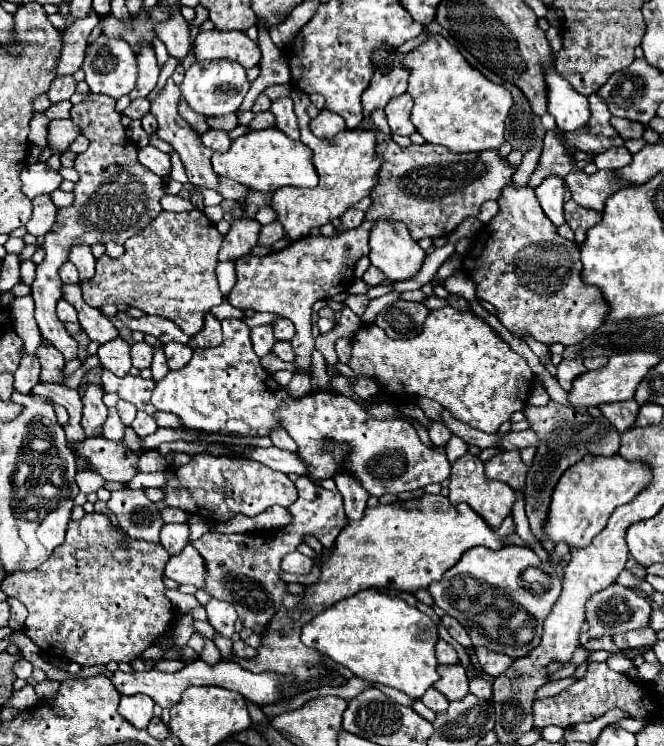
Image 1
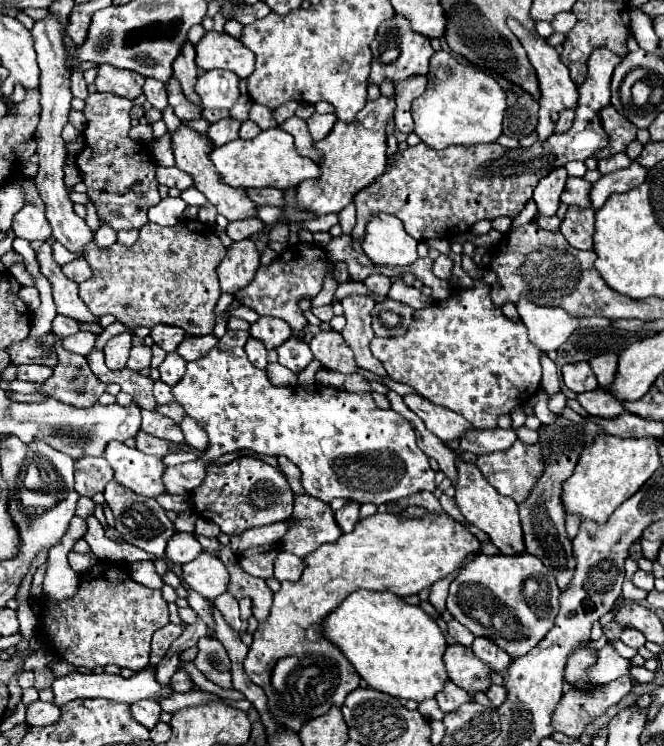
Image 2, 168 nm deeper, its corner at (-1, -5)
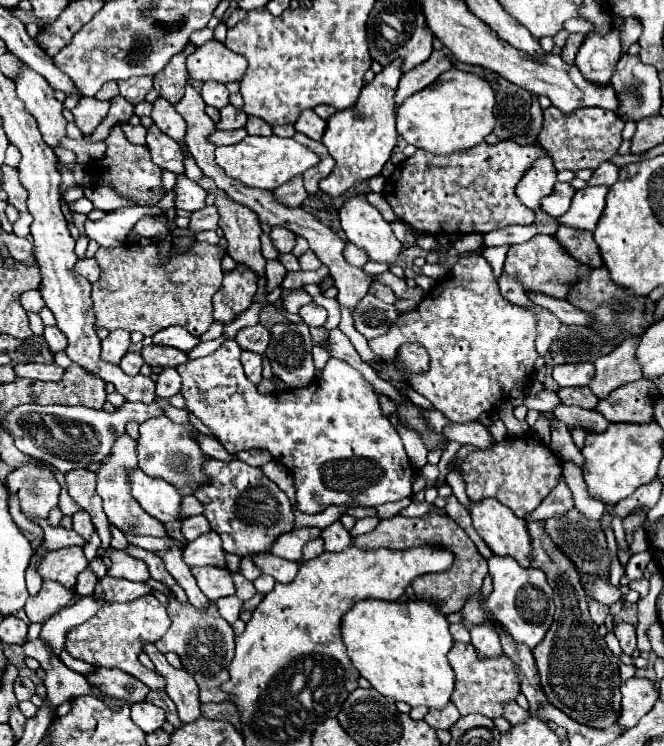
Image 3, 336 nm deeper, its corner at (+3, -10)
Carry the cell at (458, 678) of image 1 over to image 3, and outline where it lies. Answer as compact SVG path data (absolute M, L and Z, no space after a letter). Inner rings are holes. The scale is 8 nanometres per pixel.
M449 703L445 709L429 709L429 713L425 715L425 721L435 727L435 729L451 729L457 721L459 721L459 711L453 703Z

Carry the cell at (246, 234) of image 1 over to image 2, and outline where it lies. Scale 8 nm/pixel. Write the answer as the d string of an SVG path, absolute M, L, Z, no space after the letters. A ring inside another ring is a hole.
M239 240L227 248L225 258L217 266L217 276L221 282L221 290L235 294L239 288L247 286L259 268L259 250L253 240Z

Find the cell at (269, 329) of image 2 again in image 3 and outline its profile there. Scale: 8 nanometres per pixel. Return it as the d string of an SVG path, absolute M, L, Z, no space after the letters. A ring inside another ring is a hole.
M261 323L253 325L253 327L245 327L237 333L235 341L239 343L239 347L243 351L253 351L253 353L265 353L267 343L269 343L269 329L263 327Z

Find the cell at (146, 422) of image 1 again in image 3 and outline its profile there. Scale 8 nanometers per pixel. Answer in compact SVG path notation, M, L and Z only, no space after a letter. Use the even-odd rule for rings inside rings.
M165 415L147 419L139 425L139 439L137 439L137 457L139 467L149 477L157 477L167 481L173 487L191 487L197 489L201 485L207 485L207 475L203 473L205 465L205 453L199 449L195 427L191 423L175 423L167 419Z

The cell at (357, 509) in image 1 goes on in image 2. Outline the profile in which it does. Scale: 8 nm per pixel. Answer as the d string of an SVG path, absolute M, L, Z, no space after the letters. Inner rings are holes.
M349 500L341 510L335 512L335 520L339 522L339 526L341 526L343 532L351 532L355 528L355 524L359 522L359 508L361 506L357 502Z

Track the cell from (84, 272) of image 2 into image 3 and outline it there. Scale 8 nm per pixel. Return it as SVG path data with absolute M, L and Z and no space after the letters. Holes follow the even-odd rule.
M79 259L75 269L77 269L79 275L87 277L91 283L95 283L99 279L99 273L101 273L101 267L99 267L99 263L95 259Z

